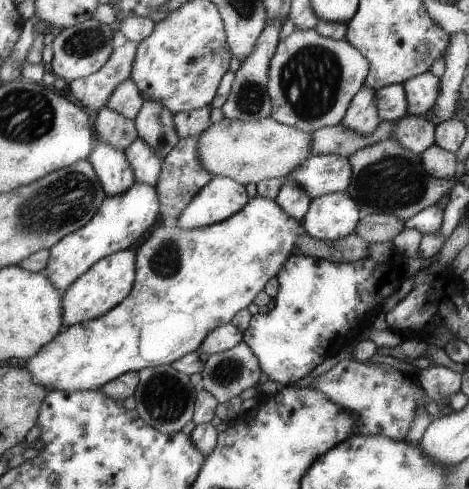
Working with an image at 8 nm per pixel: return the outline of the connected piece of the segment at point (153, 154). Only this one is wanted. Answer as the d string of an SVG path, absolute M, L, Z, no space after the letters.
M140 138L127 150L134 167L136 180L153 187L159 180L163 168L162 157L145 140Z

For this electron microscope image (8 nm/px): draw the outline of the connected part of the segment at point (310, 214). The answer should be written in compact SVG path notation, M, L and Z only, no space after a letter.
M346 191L311 200L302 228L320 240L335 241L355 232L361 219L358 202Z

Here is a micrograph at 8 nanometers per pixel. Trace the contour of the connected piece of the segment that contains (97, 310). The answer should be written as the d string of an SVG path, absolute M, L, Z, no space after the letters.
M137 248L120 251L95 264L64 292L65 324L79 325L107 315L132 294L136 284Z

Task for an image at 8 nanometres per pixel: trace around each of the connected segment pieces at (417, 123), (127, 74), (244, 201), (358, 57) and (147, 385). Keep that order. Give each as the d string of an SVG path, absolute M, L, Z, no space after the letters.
M406 114L401 119L395 120L395 130L391 132L391 136L388 136L388 138L398 140L405 149L420 154L434 144L435 124L432 121L425 119L424 116Z
M128 40L115 50L108 64L93 75L68 83L76 100L80 100L90 111L98 113L107 106L116 89L133 78L138 43Z
M215 176L174 220L167 222L181 229L197 229L230 219L250 202L246 187L228 177Z
M314 28L301 31L295 29L290 36L280 40L269 64L267 94L271 98L271 117L283 125L312 133L328 125L340 125L348 107L362 90L370 72L370 62L346 39L331 39L320 36Z
M172 365L144 367L139 371L136 389L136 412L148 426L164 434L177 433L193 420L198 388L190 383L190 376L177 371Z

